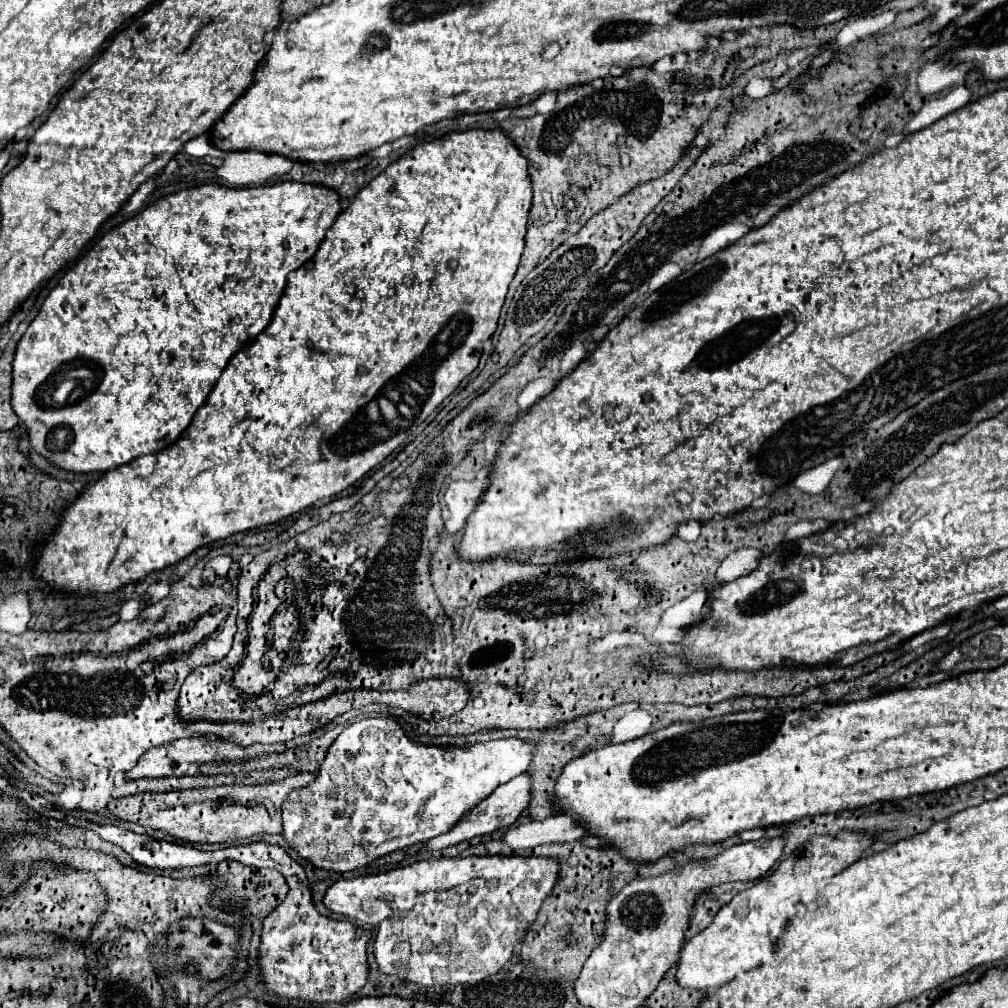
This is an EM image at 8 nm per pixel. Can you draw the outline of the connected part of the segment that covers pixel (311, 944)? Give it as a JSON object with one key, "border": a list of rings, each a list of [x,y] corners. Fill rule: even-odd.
{"border":[[[125,832],[121,848],[137,864],[147,868],[157,868],[157,870],[191,868],[191,866],[203,866],[203,864],[219,864],[223,860],[235,860],[247,866],[273,868],[281,872],[289,884],[289,894],[263,920],[261,944],[257,954],[259,976],[267,992],[287,1000],[299,1000],[299,1002],[311,1002],[311,1004],[339,1004],[365,986],[369,932],[363,932],[363,928],[357,928],[353,924],[345,924],[345,922],[337,922],[333,918],[321,916],[311,902],[311,890],[309,890],[305,870],[295,860],[291,860],[281,846],[257,842],[247,846],[229,846],[215,852],[203,852],[191,846],[171,844],[165,840],[153,840],[149,836]]]}

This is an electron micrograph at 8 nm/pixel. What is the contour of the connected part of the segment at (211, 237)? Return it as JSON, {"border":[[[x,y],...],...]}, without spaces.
{"border":[[[279,182],[271,186],[247,188],[207,184],[159,198],[149,204],[143,212],[127,218],[125,222],[105,232],[87,250],[87,254],[63,274],[57,286],[43,300],[39,314],[29,324],[27,332],[17,344],[13,360],[11,406],[19,420],[27,426],[31,448],[41,454],[47,462],[67,472],[107,472],[143,454],[157,454],[159,450],[171,446],[187,430],[197,408],[207,400],[229,358],[237,354],[245,344],[253,342],[257,334],[269,326],[273,310],[277,308],[277,302],[283,294],[287,274],[313,258],[313,252],[319,248],[325,232],[335,222],[339,210],[339,196],[335,196],[335,192],[331,192],[329,188],[319,188],[317,184]]]}

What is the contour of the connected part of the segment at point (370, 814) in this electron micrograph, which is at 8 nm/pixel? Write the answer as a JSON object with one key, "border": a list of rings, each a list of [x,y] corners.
{"border":[[[365,718],[349,724],[333,742],[319,776],[305,788],[291,792],[283,804],[283,836],[307,862],[321,870],[349,872],[379,856],[445,834],[465,812],[485,800],[497,786],[523,774],[531,762],[531,746],[521,740],[479,742],[459,748],[419,746],[407,738],[397,722]]]}

